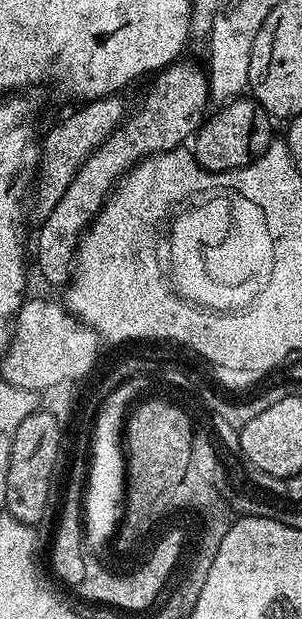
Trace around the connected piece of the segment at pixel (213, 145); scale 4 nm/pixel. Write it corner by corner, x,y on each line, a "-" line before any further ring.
238,99
222,104
218,109
221,110
217,114
214,112
202,124
191,141
193,158
203,168
211,172
242,169
243,166
250,165
251,162
259,159
269,150
269,144
275,140
275,133
273,133
274,122
258,101

